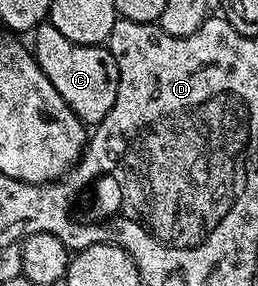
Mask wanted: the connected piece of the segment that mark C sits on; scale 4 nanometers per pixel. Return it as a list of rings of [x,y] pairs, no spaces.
[[[48,20],[41,22],[36,27],[34,37],[36,37],[36,46],[34,45],[36,62],[50,80],[50,84],[54,84],[58,96],[62,96],[62,100],[66,100],[68,107],[79,116],[81,122],[95,124],[102,121],[106,112],[110,112],[110,108],[114,108],[114,100],[118,92],[118,64],[114,64],[114,56],[110,51],[103,45],[83,46],[66,40],[66,36],[62,36],[62,32],[58,32],[58,28],[54,28],[51,21]]]

